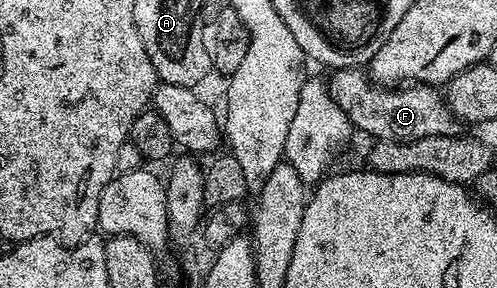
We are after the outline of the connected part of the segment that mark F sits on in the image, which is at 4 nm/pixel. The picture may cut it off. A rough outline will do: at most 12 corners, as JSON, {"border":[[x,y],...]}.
{"border":[[362,68],[329,84],[356,130],[375,141],[457,137],[434,85],[376,85]]}

